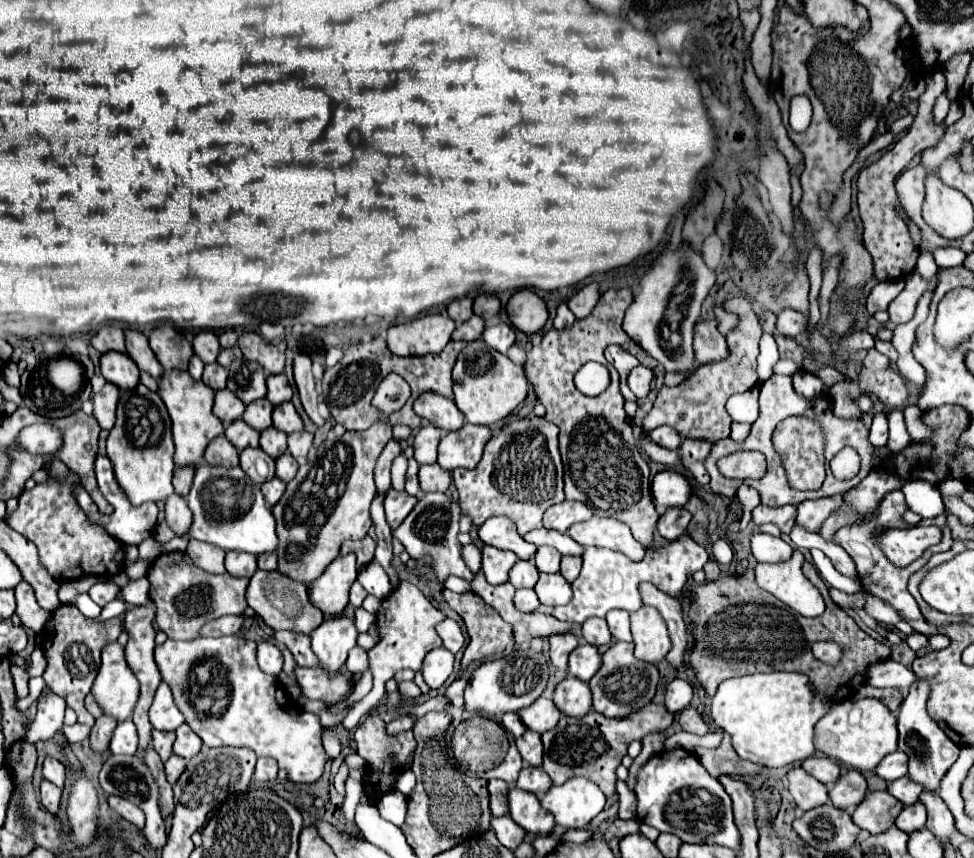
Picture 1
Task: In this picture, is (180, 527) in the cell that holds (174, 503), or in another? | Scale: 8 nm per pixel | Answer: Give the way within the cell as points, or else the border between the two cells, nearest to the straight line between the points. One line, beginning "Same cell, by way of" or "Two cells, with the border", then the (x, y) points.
Same cell, by way of (181, 510)

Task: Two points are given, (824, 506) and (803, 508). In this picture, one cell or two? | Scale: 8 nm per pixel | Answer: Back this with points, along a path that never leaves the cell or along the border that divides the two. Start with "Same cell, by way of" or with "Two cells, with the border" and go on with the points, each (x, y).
Same cell, by way of (813, 511)

